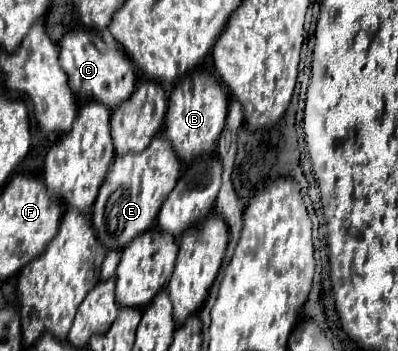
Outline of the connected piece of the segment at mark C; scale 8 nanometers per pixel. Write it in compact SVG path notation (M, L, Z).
M77 28L63 36L59 48L61 48L59 64L67 74L71 92L79 102L101 102L107 108L115 110L117 106L121 106L131 98L137 76L127 54L119 50L119 46L105 42L99 34L93 34L93 30Z

